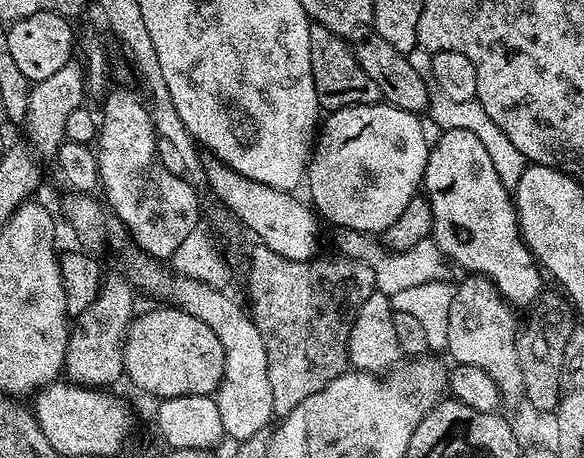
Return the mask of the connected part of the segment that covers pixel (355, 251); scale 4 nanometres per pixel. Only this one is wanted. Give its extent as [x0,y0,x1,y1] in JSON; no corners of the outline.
[334,229,448,295]

